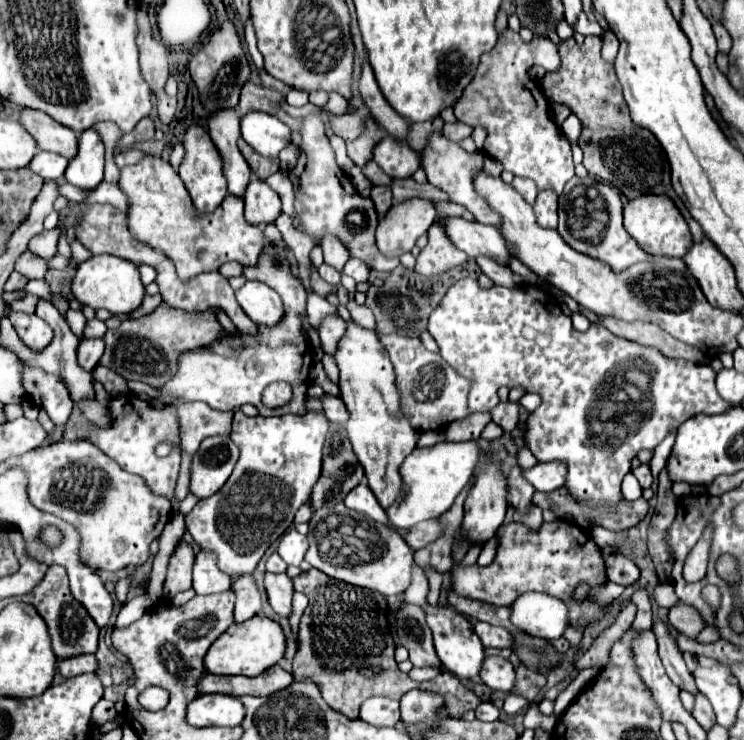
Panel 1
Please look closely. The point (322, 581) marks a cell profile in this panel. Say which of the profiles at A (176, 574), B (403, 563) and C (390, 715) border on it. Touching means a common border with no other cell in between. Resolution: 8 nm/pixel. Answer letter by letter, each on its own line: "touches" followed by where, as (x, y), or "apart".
A: apart
B: touches (348, 583)
C: touches (375, 695)

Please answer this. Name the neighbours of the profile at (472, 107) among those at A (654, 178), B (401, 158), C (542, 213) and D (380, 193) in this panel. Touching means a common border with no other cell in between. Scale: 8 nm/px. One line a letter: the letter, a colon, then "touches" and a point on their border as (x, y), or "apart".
A: touches (544, 93)
B: apart
C: touches (550, 190)
D: apart

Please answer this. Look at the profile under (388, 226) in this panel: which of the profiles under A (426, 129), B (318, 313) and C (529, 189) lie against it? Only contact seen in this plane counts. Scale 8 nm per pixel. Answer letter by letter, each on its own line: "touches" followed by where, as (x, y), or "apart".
A: apart
B: apart
C: apart

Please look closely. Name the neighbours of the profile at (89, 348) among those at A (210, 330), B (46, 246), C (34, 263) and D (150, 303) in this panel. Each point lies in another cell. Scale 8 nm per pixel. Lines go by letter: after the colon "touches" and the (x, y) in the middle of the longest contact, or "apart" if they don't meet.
A: touches (104, 349)
B: apart
C: apart
D: apart

